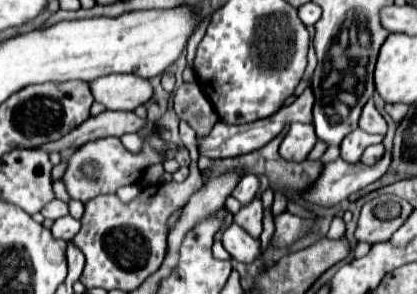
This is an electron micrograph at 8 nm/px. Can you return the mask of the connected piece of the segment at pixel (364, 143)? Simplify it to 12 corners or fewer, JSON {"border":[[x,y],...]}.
{"border":[[355,128],[341,142],[341,158],[357,162],[383,136]]}

